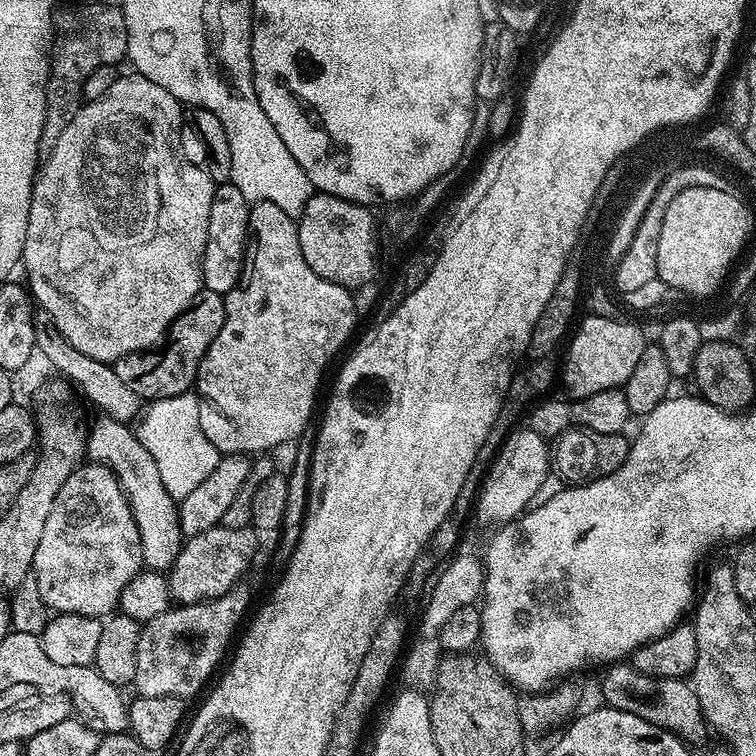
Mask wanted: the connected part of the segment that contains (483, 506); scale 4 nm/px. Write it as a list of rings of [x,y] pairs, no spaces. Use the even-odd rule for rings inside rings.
[[[527,426],[509,431],[495,455],[491,457],[486,475],[478,488],[480,501],[475,502],[476,516],[484,524],[511,524],[525,511],[527,502],[543,480],[550,475],[550,444]]]

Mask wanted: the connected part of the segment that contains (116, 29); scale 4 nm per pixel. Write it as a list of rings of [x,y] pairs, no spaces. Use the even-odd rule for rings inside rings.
[[[115,3],[80,4],[77,8],[64,8],[54,16],[54,43],[50,57],[50,71],[46,86],[46,118],[42,126],[40,151],[54,150],[62,130],[70,126],[84,100],[84,83],[94,70],[111,64],[119,65],[128,50],[128,27],[124,12]]]

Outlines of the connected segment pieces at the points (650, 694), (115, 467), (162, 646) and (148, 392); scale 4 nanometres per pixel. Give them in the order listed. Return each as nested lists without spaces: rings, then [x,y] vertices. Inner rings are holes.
[[[628,662],[607,665],[601,672],[600,690],[603,700],[609,707],[635,714],[652,725],[670,729],[684,739],[685,743],[695,744],[708,735],[708,725],[694,694],[691,683],[681,677],[652,676],[639,672]]]
[[[103,414],[96,416],[92,428],[86,432],[86,456],[89,461],[106,464],[118,478],[122,490],[132,507],[134,522],[138,522],[138,536],[142,538],[142,558],[144,568],[153,572],[167,573],[178,558],[180,545],[185,537],[180,532],[178,522],[178,501],[162,486],[162,477],[158,475],[158,466],[150,452],[127,423],[115,421]]]
[[[237,586],[201,604],[170,606],[158,618],[147,621],[138,638],[135,691],[142,696],[189,698],[194,695],[208,679],[213,679],[212,671],[221,667],[220,659],[247,608],[248,592],[244,586]]]
[[[201,290],[192,305],[172,322],[159,350],[131,352],[115,361],[114,367],[123,386],[128,386],[144,402],[170,398],[189,391],[195,385],[202,358],[210,342],[214,342],[218,330],[222,330],[225,318],[224,296],[218,292]]]

